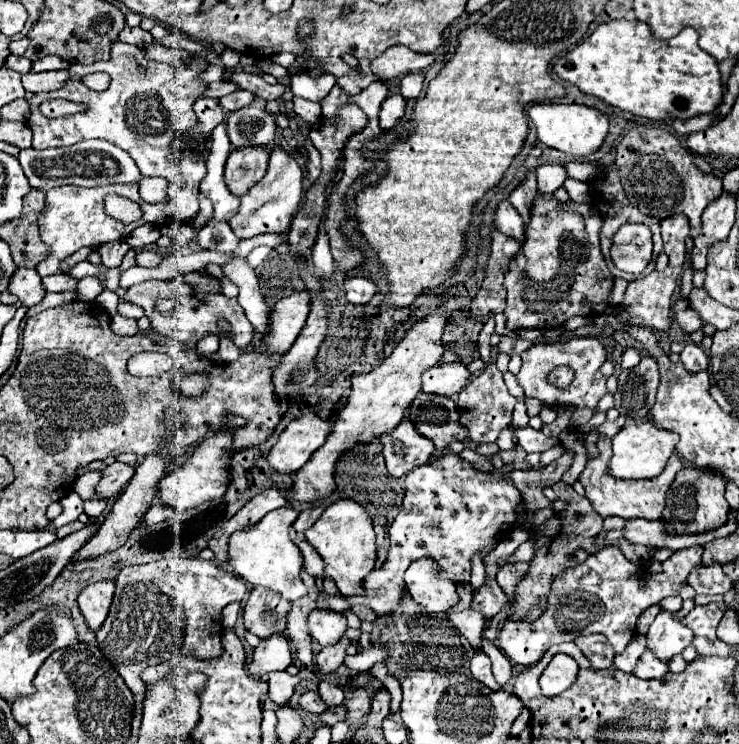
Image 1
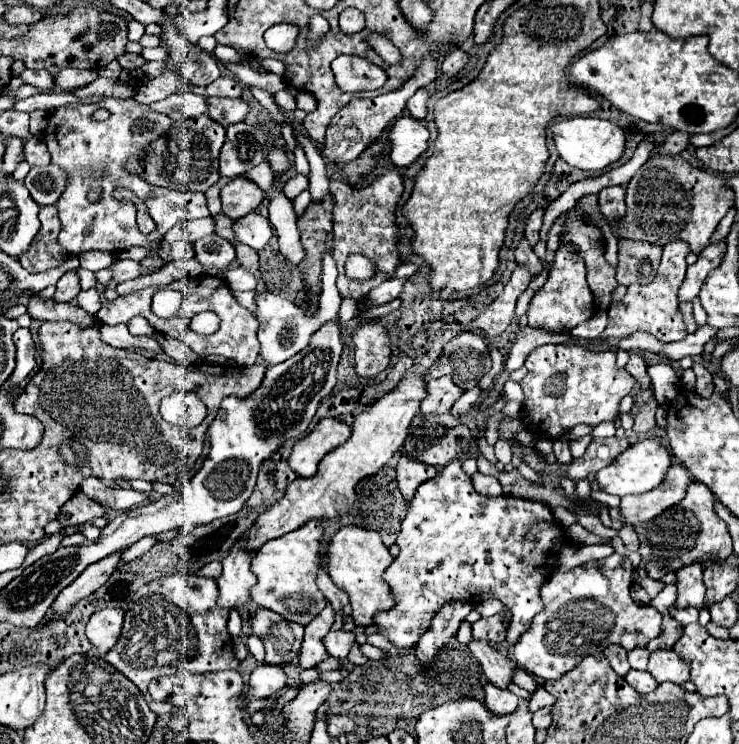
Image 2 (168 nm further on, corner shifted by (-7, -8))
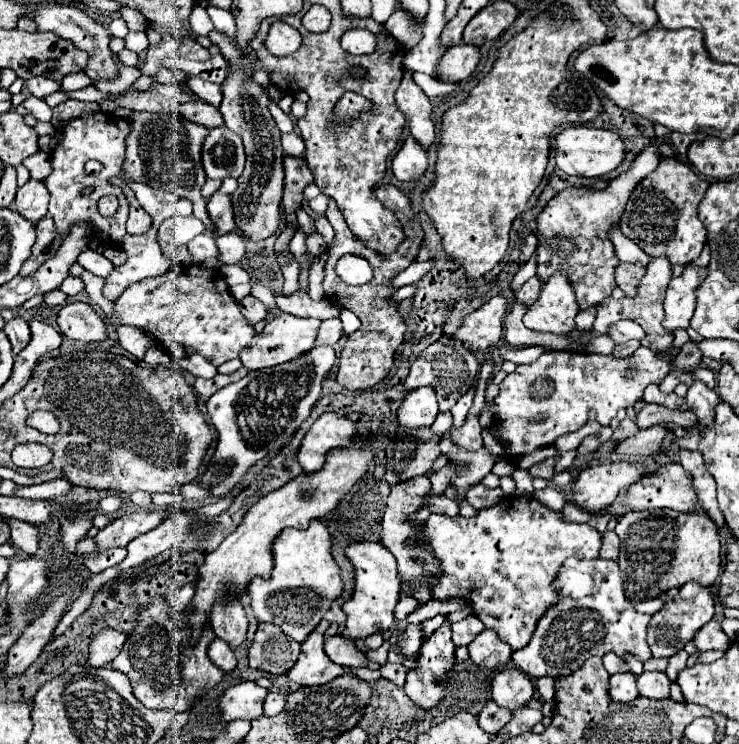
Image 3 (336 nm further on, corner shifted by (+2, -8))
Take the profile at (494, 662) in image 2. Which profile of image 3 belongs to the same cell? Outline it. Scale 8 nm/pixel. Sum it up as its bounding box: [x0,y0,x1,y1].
[492,668,534,710]

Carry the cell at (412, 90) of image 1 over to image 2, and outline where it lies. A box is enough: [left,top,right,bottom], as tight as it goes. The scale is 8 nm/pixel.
[405,88,429,120]

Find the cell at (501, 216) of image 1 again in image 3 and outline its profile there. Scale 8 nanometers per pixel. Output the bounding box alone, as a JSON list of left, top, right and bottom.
[514,278,542,306]

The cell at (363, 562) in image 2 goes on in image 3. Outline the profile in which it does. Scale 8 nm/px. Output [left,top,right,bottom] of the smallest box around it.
[342,540,400,640]

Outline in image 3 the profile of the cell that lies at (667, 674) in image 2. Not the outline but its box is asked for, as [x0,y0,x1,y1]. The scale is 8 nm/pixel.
[638,670,670,700]

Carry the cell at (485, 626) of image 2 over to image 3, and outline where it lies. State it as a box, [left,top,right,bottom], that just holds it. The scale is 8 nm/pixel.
[468,628,512,670]

